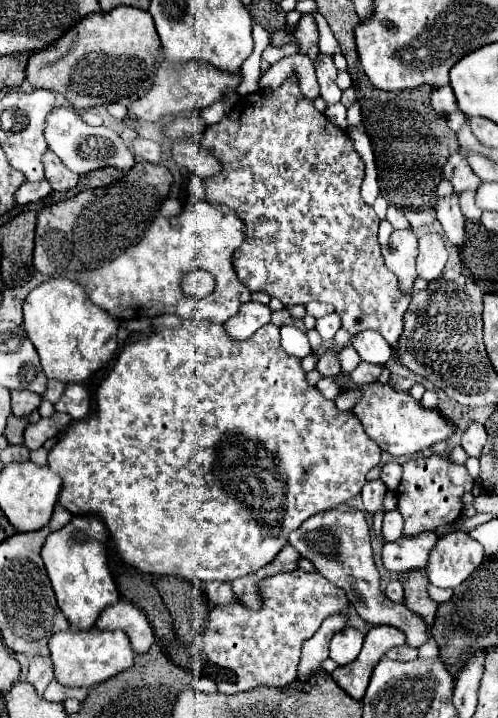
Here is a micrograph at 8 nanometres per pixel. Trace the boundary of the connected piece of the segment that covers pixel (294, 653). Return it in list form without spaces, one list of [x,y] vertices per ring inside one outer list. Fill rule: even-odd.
[[[283,572],[261,582],[259,590],[263,596],[263,608],[259,612],[247,610],[241,606],[241,602],[213,606],[207,630],[203,632],[200,642],[196,643],[213,664],[235,672],[236,682],[225,682],[227,692],[220,693],[237,694],[261,684],[291,684],[297,678],[297,662],[303,642],[309,640],[327,618],[327,602],[343,602],[343,590],[327,582],[327,578],[323,578],[319,572]]]

